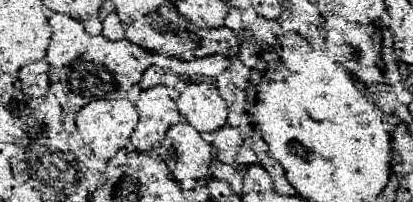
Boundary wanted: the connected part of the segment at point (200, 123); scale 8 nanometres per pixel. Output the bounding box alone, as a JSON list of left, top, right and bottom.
[175,81,227,133]

